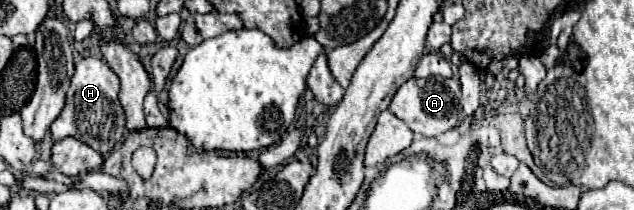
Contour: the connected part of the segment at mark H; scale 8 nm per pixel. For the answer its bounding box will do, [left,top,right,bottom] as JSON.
[50,56,126,156]

